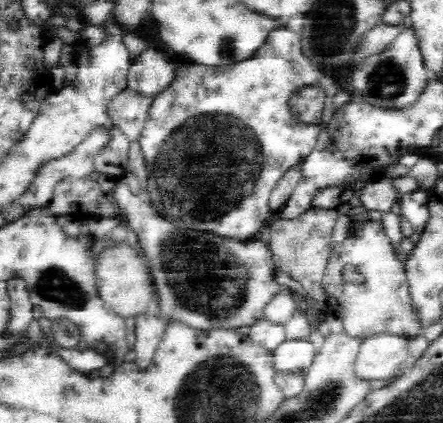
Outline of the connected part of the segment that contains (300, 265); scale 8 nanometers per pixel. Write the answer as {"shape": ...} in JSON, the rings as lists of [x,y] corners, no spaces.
{"shape":[[[312,208],[292,220],[284,218],[274,220],[269,227],[268,247],[272,249],[274,265],[278,270],[302,283],[306,292],[320,303],[325,314],[327,313],[325,306],[327,298],[321,280],[331,254],[332,229],[338,216],[337,209],[334,208],[330,210],[313,210]]]}

